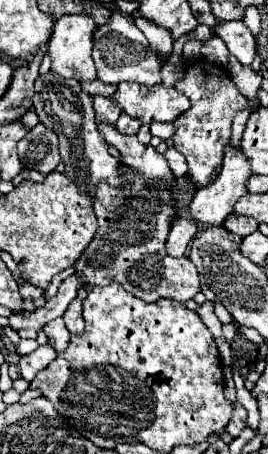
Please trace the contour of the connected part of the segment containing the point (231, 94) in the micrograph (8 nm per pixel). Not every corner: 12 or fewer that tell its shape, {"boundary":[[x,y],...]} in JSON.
{"boundary":[[185,64],[173,120],[189,182],[217,178],[231,122],[249,100],[225,68]]}

